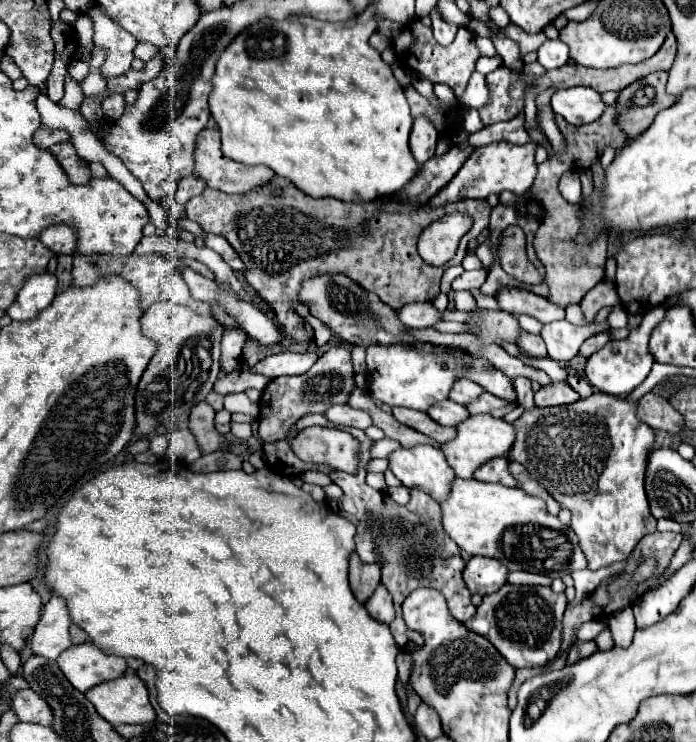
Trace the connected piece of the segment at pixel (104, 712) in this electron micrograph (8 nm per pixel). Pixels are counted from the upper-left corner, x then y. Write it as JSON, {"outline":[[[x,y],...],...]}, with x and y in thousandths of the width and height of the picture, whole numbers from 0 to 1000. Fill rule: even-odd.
{"outline":[[[175,908],[167,916],[141,922],[124,933],[124,941],[135,949],[138,960],[161,976],[210,976],[210,973],[218,973],[224,968],[221,954],[213,946],[210,922],[195,908]]]}

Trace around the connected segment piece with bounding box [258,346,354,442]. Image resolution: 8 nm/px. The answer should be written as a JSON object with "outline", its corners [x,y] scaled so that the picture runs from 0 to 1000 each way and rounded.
{"outline":[[[477,466],[466,474],[454,491],[434,507],[402,507],[394,509],[374,536],[374,577],[371,585],[379,596],[411,593],[417,577],[440,558],[466,558],[480,544],[494,544],[509,523],[506,504],[506,469]]]}

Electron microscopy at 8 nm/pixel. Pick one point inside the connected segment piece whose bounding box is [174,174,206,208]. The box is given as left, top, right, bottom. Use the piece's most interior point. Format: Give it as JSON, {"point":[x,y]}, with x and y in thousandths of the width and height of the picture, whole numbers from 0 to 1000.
{"point":[273,251]}

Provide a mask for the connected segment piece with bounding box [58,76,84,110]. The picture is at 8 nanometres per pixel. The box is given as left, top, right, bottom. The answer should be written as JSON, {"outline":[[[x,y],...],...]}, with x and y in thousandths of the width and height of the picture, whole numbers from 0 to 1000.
{"outline":[[[95,102],[95,108],[92,108],[92,121],[95,121],[95,127],[92,127],[92,132],[89,132],[83,140],[86,140],[86,143],[95,143],[95,146],[112,148],[115,140],[118,140],[118,135],[121,135],[118,121],[115,121],[115,113],[109,113],[109,108],[103,108],[101,102]]]}

